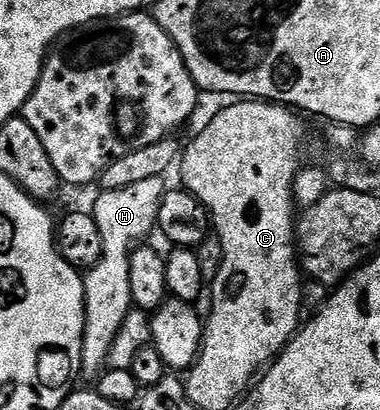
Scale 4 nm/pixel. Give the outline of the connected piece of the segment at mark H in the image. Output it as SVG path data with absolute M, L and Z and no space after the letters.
M164 178L143 180L134 186L103 191L92 206L91 212L99 224L100 233L105 240L105 251L99 263L84 276L85 283L85 337L81 357L84 378L96 380L108 362L112 345L126 324L132 310L130 295L130 255L153 229L161 210L162 199L167 192Z

